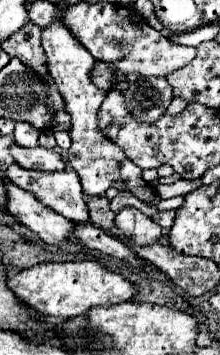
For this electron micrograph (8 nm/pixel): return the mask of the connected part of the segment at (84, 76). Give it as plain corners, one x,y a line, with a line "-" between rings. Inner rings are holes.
54,20
54,24
42,32
42,46
44,46
44,54
48,58
46,68
62,94
66,112
72,118
72,130
70,130
72,146
68,148
68,162
78,172
78,176
82,180
82,192
86,196
104,196
104,192
110,186
122,184
124,190
130,190
140,200
150,202
152,206
158,206
158,202
162,198
142,178
142,168
138,168
134,162
130,162
126,158
126,154
110,138
106,138
102,130
98,130
98,108
102,106
108,92
102,92
102,88
98,88
92,82
90,72
96,64
94,56
58,20

